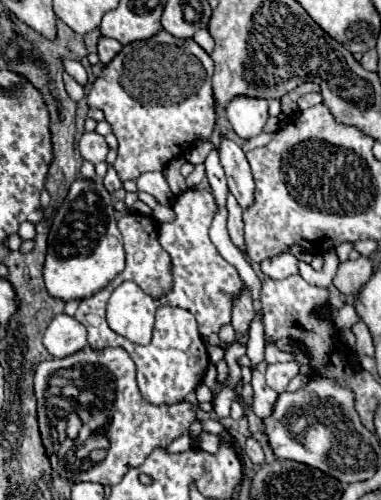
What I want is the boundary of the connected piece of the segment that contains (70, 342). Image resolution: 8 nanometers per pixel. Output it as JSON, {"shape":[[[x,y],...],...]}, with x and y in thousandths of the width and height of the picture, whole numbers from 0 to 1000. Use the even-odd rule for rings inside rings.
{"shape":[[[160,626],[123,654],[113,690],[139,714],[176,714],[228,694],[228,662],[197,634]]]}

